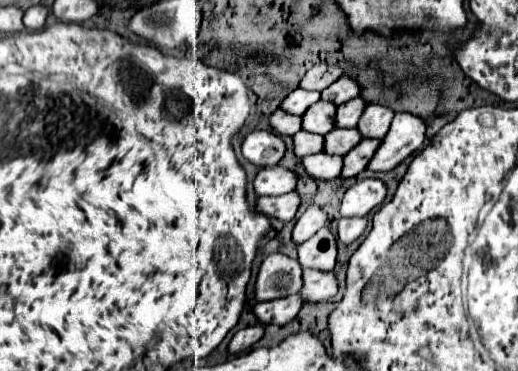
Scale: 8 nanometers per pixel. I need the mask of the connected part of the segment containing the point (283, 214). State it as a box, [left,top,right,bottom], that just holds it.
[255,191,299,221]

